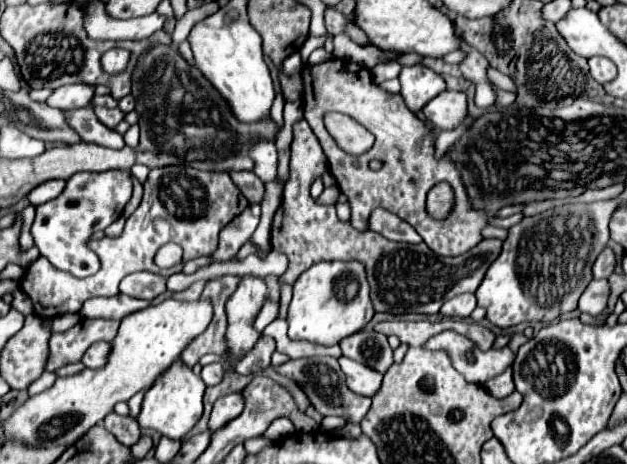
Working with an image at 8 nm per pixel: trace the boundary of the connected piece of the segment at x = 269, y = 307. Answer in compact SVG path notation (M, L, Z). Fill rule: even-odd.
M266 300L266 302L264 302L264 306L262 306L262 310L258 312L256 320L252 322L254 330L262 332L262 330L272 322L272 320L276 320L276 316L278 316L278 304L274 304L272 300Z

